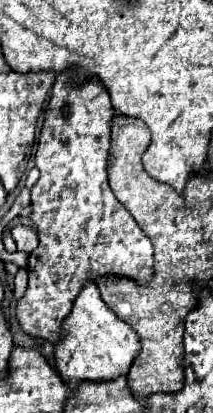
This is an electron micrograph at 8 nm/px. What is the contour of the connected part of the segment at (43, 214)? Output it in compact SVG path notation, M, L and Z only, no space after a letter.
M60 73L56 77L56 83L54 83L54 89L52 89L52 97L50 97L50 103L48 103L48 109L44 113L44 125L42 125L42 131L40 131L40 139L38 139L38 151L36 151L36 167L40 169L40 179L38 183L32 187L32 213L30 213L30 219L36 227L36 233L40 237L40 245L38 249L34 249L28 257L28 273L30 273L30 281L28 281L28 289L26 289L26 295L18 301L16 305L16 319L22 327L24 333L32 335L32 337L38 337L38 339L44 339L44 341L50 341L50 343L58 343L60 337L62 337L62 321L68 317L68 313L72 311L72 305L74 305L74 299L78 297L78 293L82 291L82 287L86 283L94 283L98 281L98 277L126 277L126 279L132 279L134 283L138 285L148 285L152 281L152 275L154 275L154 249L152 249L152 243L146 239L144 231L138 227L138 223L134 221L134 217L128 213L128 209L114 197L110 185L108 185L108 155L110 155L110 133L112 133L112 117L114 117L114 109L112 109L112 103L110 103L110 95L108 91L102 87L100 81L94 81L94 79L88 79L84 85L80 87L74 87L72 85L72 77L74 73Z

